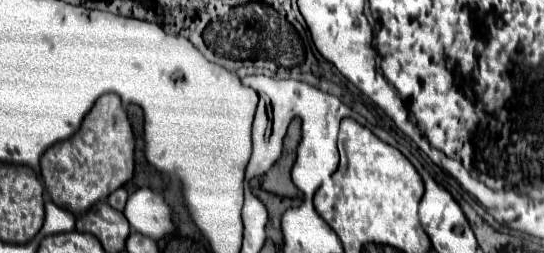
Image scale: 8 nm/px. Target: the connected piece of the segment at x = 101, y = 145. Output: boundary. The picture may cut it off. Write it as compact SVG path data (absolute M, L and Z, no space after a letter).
M102 95L84 117L74 137L52 145L40 159L42 179L50 199L72 215L80 215L108 197L134 173L134 135L118 95Z

